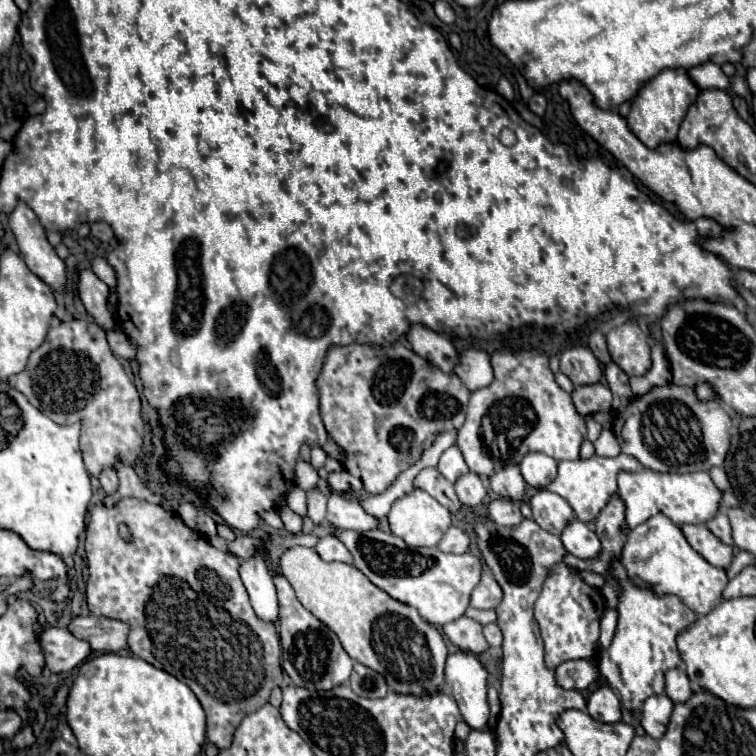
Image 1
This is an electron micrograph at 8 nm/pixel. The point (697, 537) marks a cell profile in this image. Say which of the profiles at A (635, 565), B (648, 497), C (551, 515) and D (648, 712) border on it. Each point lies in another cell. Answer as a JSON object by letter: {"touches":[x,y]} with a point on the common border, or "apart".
{"A":{"touches":[699,553]},"B":{"touches":[692,523]},"C":"apart","D":"apart"}

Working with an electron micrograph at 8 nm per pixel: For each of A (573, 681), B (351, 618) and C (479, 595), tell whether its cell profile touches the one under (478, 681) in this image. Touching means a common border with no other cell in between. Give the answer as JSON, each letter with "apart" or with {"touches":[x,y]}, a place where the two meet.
{"A":"apart","B":{"touches":[443,673]},"C":"apart"}

